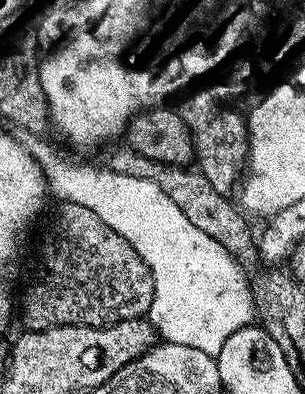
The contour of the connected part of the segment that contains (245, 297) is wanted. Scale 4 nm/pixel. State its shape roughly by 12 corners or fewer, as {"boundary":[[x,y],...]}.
{"boundary":[[26,145],[60,202],[152,270],[146,318],[215,356],[258,313],[249,275],[158,184]]}

